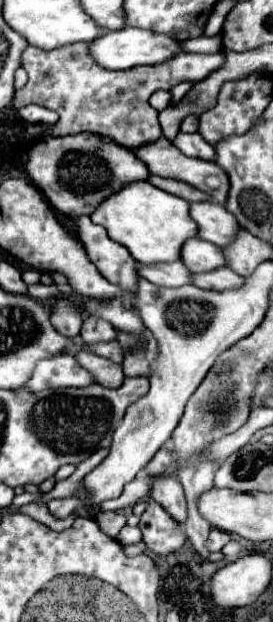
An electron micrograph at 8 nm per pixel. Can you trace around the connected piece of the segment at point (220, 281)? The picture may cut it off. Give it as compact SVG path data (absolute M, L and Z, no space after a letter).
M221 267L221 269L213 269L209 273L193 273L193 281L191 283L201 287L201 289L223 291L223 289L233 289L233 287L241 285L243 277L239 277L237 273L233 273L227 267Z

